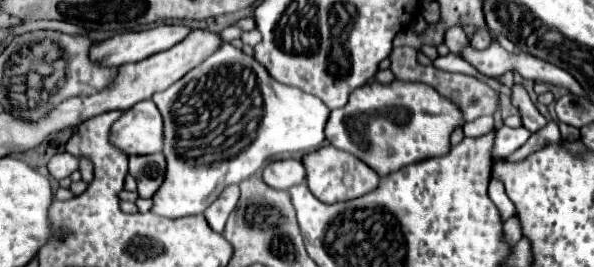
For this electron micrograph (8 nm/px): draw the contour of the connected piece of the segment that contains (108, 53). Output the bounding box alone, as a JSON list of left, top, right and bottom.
[91,25,193,67]

